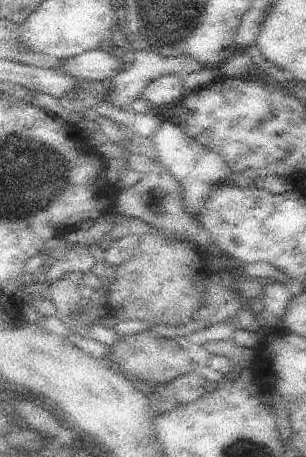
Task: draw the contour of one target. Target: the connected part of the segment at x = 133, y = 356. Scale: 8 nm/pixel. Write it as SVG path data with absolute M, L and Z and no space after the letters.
M149 329L133 335L118 335L118 342L110 346L110 350L112 362L120 360L118 364L122 366L122 370L126 370L126 374L138 376L148 384L153 382L166 384L183 374L197 370L196 363L192 360L190 353L186 354L174 339L166 340L166 338L159 337Z

